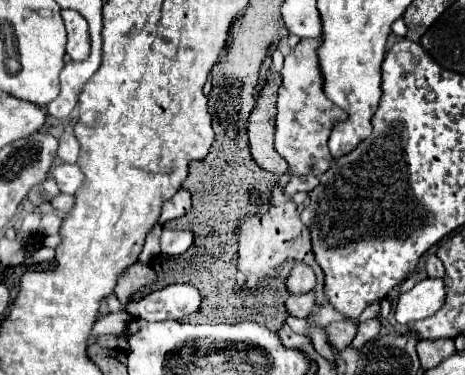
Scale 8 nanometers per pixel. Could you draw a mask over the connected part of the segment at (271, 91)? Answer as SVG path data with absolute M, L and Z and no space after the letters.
M270 70L264 88L256 100L256 106L248 118L250 152L256 164L272 174L286 174L288 164L274 150L274 120L276 120L276 90L280 86L280 74Z

